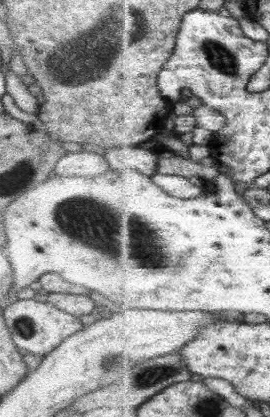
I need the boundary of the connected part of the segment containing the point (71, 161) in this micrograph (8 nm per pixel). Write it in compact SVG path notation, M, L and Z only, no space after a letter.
M100 150L100 154L92 152L67 152L62 156L54 166L53 174L55 176L90 176L94 177L103 174L109 169Z

